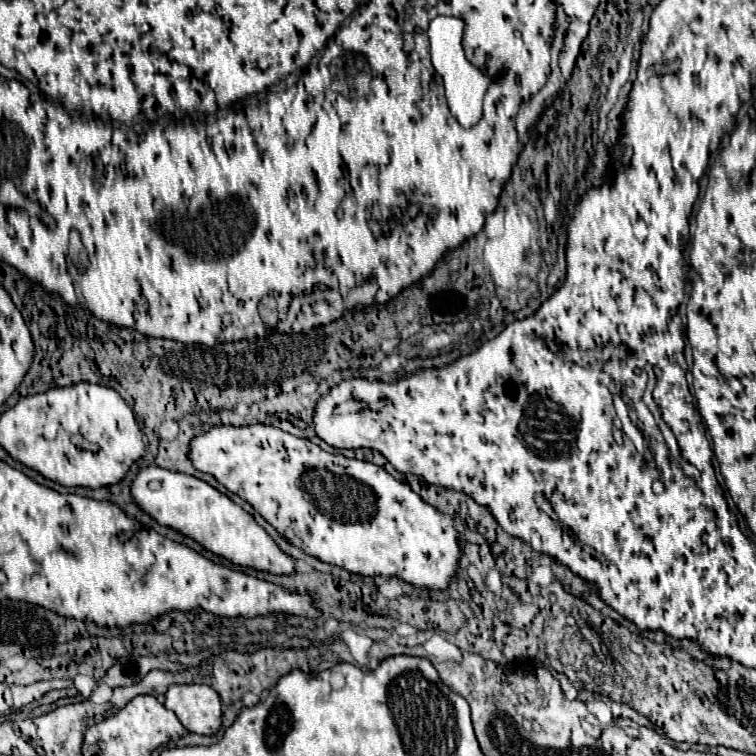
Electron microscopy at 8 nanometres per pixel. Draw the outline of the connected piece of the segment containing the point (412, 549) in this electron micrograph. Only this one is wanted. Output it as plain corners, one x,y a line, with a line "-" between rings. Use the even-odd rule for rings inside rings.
253,424
253,426
217,426
211,428
207,434
201,434
197,438
193,438
191,442
191,452
189,458
193,460
195,468
207,474
213,474
227,490
231,490
233,494
237,494
239,498
247,500
279,534
283,534
293,546
301,548
303,552
307,552
313,558
319,558
321,562
329,562
335,564
339,568
345,568
347,572
353,574
361,574
361,576
397,576
413,586
419,588
429,588
429,590
447,590
451,578
459,572
459,560
461,560
461,540
459,540
459,532
455,526
455,520
449,518
449,514
437,510
435,506
429,506
427,502
421,500
419,494
415,494
411,490
409,484
403,484
399,480
395,480
391,474
387,474
381,466
365,462
365,460
355,460
355,458
345,458
343,454
331,454
321,450
317,444
313,444
311,440
305,438
297,438
289,432
283,432
279,428
273,426
265,426
265,424

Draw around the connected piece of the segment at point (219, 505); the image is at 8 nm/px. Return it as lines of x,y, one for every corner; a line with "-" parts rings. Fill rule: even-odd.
159,466
143,468
131,486
133,500
159,524
169,526
211,550
217,556
231,560
233,564
247,566
253,570
265,570
271,574
293,574
295,560
285,554
277,542
255,522
255,518
235,504
229,496
221,494
211,484
181,472
171,472
-
151,480
159,480
161,488
151,490

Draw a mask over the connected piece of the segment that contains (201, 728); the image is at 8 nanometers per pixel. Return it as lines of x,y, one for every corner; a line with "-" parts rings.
207,684
169,686
165,708
175,712
189,732
211,736
221,728
221,698

